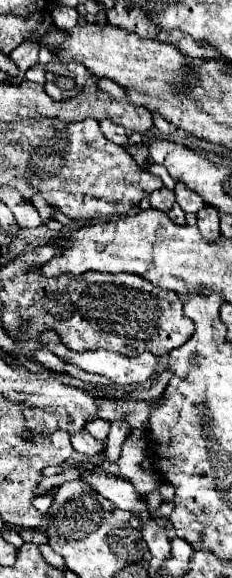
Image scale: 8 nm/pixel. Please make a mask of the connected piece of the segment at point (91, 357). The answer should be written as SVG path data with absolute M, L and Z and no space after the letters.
M43 332L41 340L43 340L43 346L49 348L61 360L77 364L79 368L83 368L87 372L107 376L115 384L123 384L123 386L143 384L159 368L159 358L153 356L153 354L147 354L147 352L139 354L137 358L119 356L117 352L109 352L109 350L95 350L95 352L73 354L73 352L67 352L67 348L63 348L59 344L59 338L53 332Z

